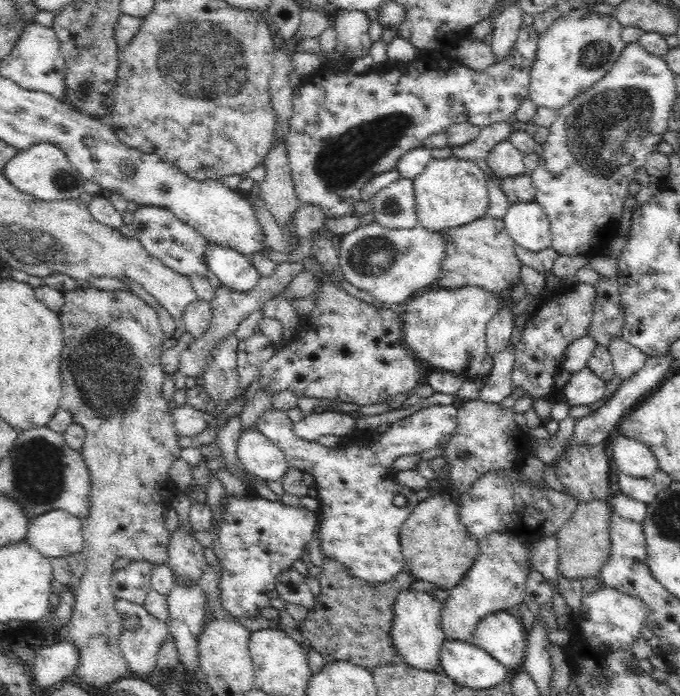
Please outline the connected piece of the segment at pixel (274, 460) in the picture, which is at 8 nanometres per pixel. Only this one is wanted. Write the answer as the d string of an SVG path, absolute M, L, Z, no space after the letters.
M256 427L248 428L240 434L236 455L244 469L268 481L282 480L289 468L280 448L270 438L263 436Z

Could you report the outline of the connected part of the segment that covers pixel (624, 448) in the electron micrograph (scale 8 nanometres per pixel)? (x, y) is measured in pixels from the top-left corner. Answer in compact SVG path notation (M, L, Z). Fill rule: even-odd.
M618 436L612 442L612 453L620 473L634 480L650 479L658 470L656 458L642 443Z

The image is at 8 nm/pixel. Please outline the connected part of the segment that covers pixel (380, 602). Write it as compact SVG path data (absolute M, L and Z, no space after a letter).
M324 557L317 579L321 593L315 598L313 608L299 630L304 640L308 640L310 646L325 658L324 662L346 661L366 669L403 662L391 647L389 630L398 594L409 589L414 581L408 569L394 576L393 580L372 585L355 579L342 564Z

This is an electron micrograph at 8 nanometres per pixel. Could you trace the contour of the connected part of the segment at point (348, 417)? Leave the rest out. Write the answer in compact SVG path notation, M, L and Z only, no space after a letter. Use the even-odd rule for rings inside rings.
M340 411L312 412L305 416L302 421L295 424L295 432L302 441L308 443L318 440L318 436L342 437L350 435L354 428L357 428L358 414L342 413Z

